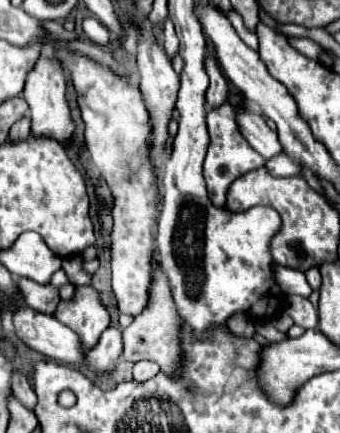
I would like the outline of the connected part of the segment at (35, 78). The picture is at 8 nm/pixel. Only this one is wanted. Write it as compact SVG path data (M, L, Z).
M40 55L36 59L34 67L28 71L24 93L22 93L28 107L30 107L30 121L32 121L32 133L34 135L50 135L58 141L66 141L72 135L74 123L72 123L64 93L66 93L66 77L64 77L62 63L56 57Z

